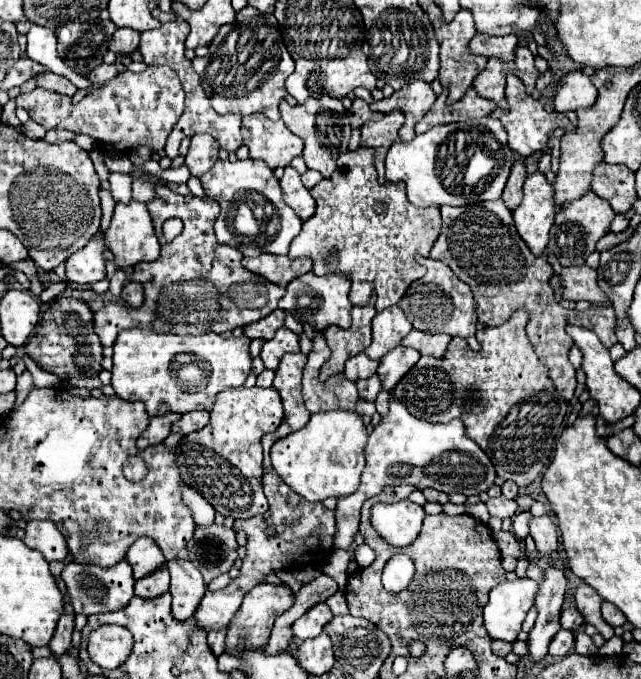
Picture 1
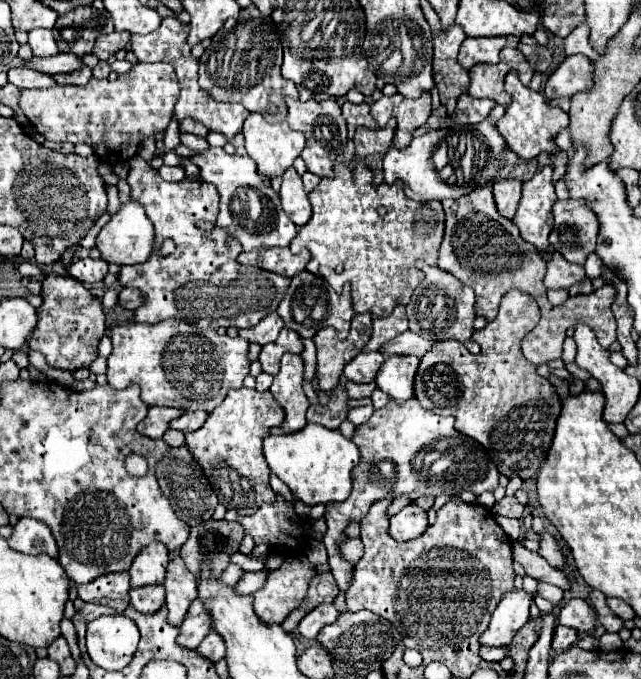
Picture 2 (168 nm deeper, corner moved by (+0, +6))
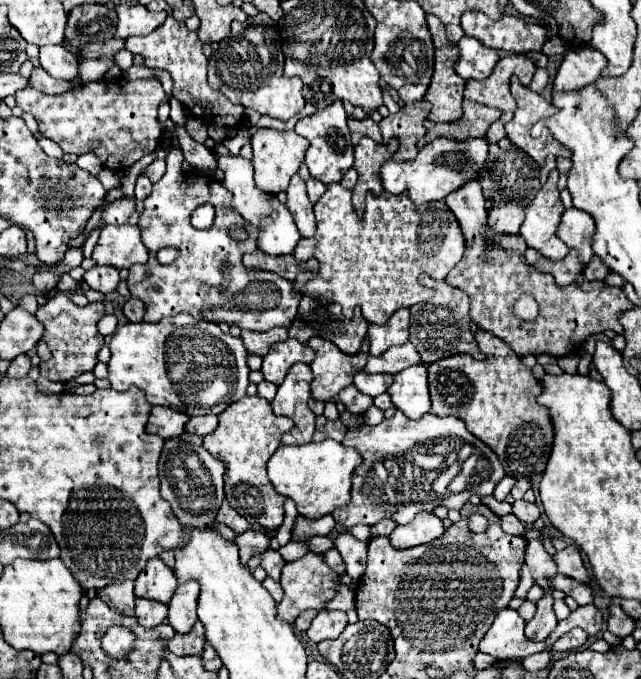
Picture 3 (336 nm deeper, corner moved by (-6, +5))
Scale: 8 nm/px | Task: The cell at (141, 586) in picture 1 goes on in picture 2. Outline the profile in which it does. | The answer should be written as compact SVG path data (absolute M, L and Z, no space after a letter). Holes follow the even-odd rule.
M143 586L133 588L129 592L129 602L141 614L153 614L165 604L165 588L163 586Z

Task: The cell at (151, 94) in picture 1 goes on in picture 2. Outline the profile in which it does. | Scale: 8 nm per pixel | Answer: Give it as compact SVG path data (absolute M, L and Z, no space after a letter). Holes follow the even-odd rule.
M135 64L127 74L121 74L115 82L91 78L87 86L53 86L47 90L21 90L19 108L25 112L27 120L39 134L43 134L51 142L71 142L71 144L89 144L94 154L107 164L123 164L137 156L139 144L159 134L167 128L173 106L179 96L179 82L171 64Z

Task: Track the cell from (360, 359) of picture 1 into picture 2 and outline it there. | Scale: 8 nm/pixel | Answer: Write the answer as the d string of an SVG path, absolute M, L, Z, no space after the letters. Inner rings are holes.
M361 352L357 358L349 362L349 366L345 366L343 376L357 384L369 384L375 380L377 370L381 370L381 362L383 362L381 352Z

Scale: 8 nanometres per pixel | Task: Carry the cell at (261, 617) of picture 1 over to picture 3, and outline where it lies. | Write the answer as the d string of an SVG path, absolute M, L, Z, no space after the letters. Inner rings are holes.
M309 551L301 559L285 563L279 583L281 583L285 595L283 595L283 601L277 605L277 617L281 621L293 623L297 619L297 615L303 613L305 609L317 609L317 611L321 611L323 603L327 603L335 595L339 579L337 579L337 573L325 565L325 561L323 561L321 555Z

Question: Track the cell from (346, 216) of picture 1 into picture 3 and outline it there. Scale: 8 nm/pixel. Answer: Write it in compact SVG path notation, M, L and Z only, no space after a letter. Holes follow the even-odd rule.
M331 183L315 203L317 233L301 239L293 257L299 261L315 257L319 271L301 271L295 279L295 289L343 305L347 319L353 318L355 307L361 307L369 323L383 325L397 309L421 303L417 279L423 271L433 279L445 279L447 271L459 263L463 257L463 233L443 201L423 205L417 211L407 193L393 195L383 191L378 197L368 193L365 213L359 217L351 203L351 193L341 183Z

